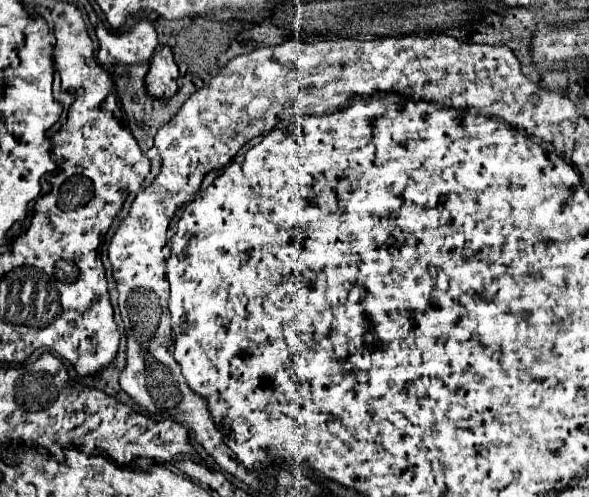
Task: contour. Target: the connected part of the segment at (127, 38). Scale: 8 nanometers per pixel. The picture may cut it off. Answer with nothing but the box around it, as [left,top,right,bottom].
[95,18,157,64]

